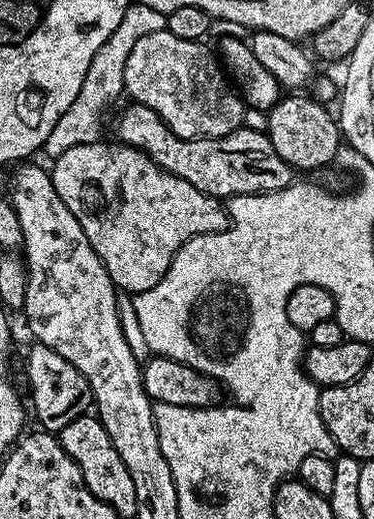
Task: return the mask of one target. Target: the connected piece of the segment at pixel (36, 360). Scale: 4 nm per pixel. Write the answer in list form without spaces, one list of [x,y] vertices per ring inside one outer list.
[[[36,342],[35,348],[27,355],[27,387],[31,390],[29,407],[35,410],[39,418],[38,426],[44,431],[58,433],[77,417],[92,410],[93,400],[81,369],[69,365],[61,353],[53,353],[45,344]]]

